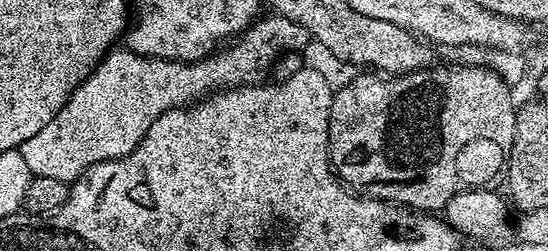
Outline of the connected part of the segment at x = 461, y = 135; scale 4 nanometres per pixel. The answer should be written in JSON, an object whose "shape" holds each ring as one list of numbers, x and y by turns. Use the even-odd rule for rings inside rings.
{"shape":[[449,66,446,70,426,68,416,70,410,74,396,76,378,76,373,72,359,72,346,87,335,90,329,117,329,160,338,178,350,188,357,186,370,186,376,197,386,201,395,202,402,206,410,206,413,210,426,212,444,211,445,205,451,201,454,194,466,188,485,188,497,173,506,169,511,144,515,140,515,124,517,123,518,107,513,106,513,94,509,91,510,83,504,77,483,66]]}

